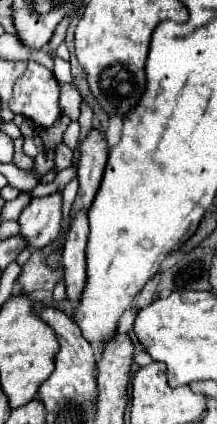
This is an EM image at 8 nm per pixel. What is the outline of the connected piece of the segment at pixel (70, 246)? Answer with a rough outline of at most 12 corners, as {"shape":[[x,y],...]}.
{"shape":[[78,210],[66,236],[62,264],[68,298],[86,282],[88,210]]}

